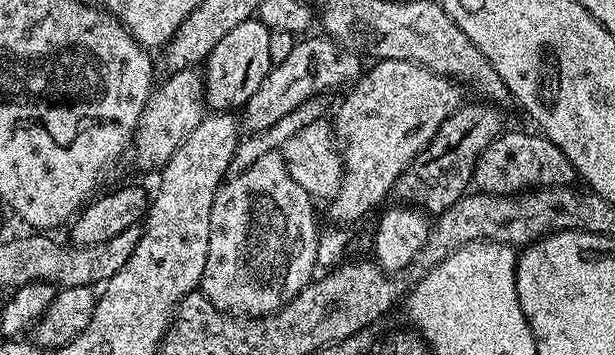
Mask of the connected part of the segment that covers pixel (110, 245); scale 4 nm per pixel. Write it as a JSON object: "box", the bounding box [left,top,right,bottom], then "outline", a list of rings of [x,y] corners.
{"box":[18,229,136,289],"outline":[[[131,229],[119,233],[118,236],[112,237],[100,245],[78,247],[74,244],[67,244],[68,246],[56,244],[46,234],[34,232],[30,235],[32,236],[22,234],[18,238],[20,239],[19,247],[23,250],[32,250],[36,256],[32,262],[32,283],[41,281],[65,289],[94,286],[111,279],[113,274],[120,271],[126,264],[126,260],[133,254],[136,239],[135,231]]]}

